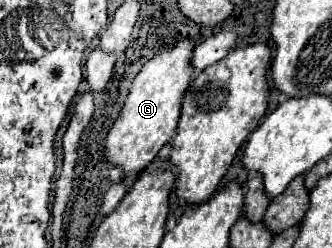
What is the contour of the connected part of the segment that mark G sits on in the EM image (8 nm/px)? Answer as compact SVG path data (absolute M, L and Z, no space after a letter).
M188 36L164 50L162 54L150 58L140 74L134 78L130 94L124 102L120 118L112 124L106 136L106 160L120 166L124 172L138 172L148 166L160 148L172 140L176 132L176 122L180 120L180 98L184 98L184 90L192 86L192 78L196 70L192 66L192 50L196 42Z

